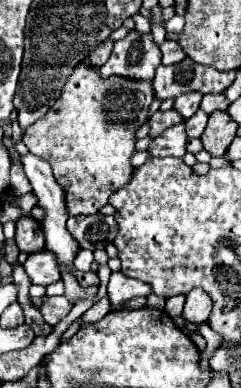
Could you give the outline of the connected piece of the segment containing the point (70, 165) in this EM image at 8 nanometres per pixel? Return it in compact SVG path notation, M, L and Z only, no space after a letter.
M89 59L81 63L77 71L73 71L73 77L69 77L53 109L49 109L45 117L29 125L23 139L31 153L43 157L53 167L53 175L57 183L65 189L65 207L69 217L97 213L103 205L107 205L111 193L115 193L125 183L129 183L129 177L133 173L129 157L135 151L133 135L135 129L147 121L147 109L155 99L151 81L121 81L121 77L111 77L111 81L101 81L99 71L89 67L87 63Z

